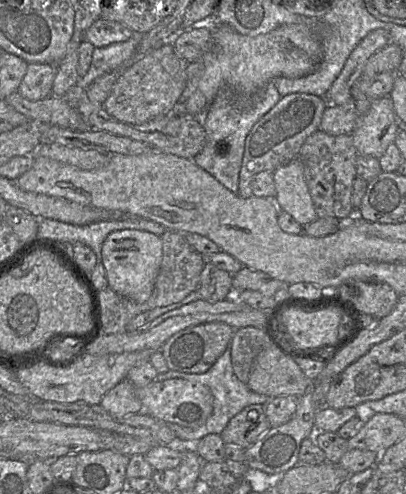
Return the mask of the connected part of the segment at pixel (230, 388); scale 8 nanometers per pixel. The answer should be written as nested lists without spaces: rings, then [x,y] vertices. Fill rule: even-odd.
[[[231,341],[225,352],[216,360],[213,366],[202,374],[185,373],[168,370],[157,375],[156,380],[162,381],[170,378],[181,378],[190,381],[197,381],[207,386],[213,395],[213,412],[202,426],[198,428],[183,427],[178,424],[168,423],[169,428],[175,433],[177,442],[182,445],[192,445],[208,434],[220,435],[227,426],[228,422],[247,406],[253,404],[265,405],[271,398],[266,395],[258,394],[249,389],[247,384],[237,379],[231,364]]]

